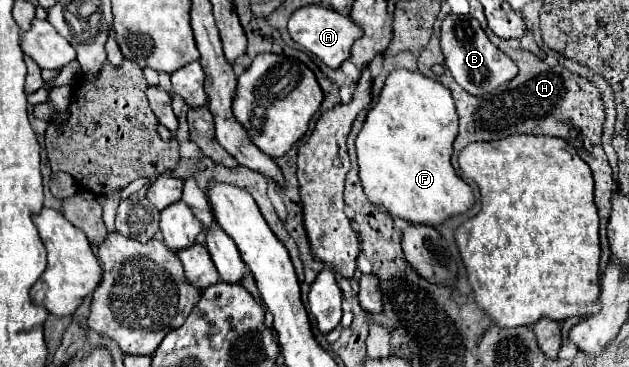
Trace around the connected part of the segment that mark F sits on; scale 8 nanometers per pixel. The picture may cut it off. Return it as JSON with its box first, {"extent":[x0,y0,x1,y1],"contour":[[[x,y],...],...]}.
{"extent":[356,69,472,227],"contour":[[[394,69],[382,87],[378,103],[370,109],[362,131],[356,137],[360,181],[364,193],[374,205],[382,205],[390,215],[402,217],[410,223],[424,223],[438,227],[446,217],[464,213],[472,207],[472,189],[456,175],[450,157],[452,143],[458,135],[458,113],[450,89],[442,83],[424,77],[420,71]]]}

